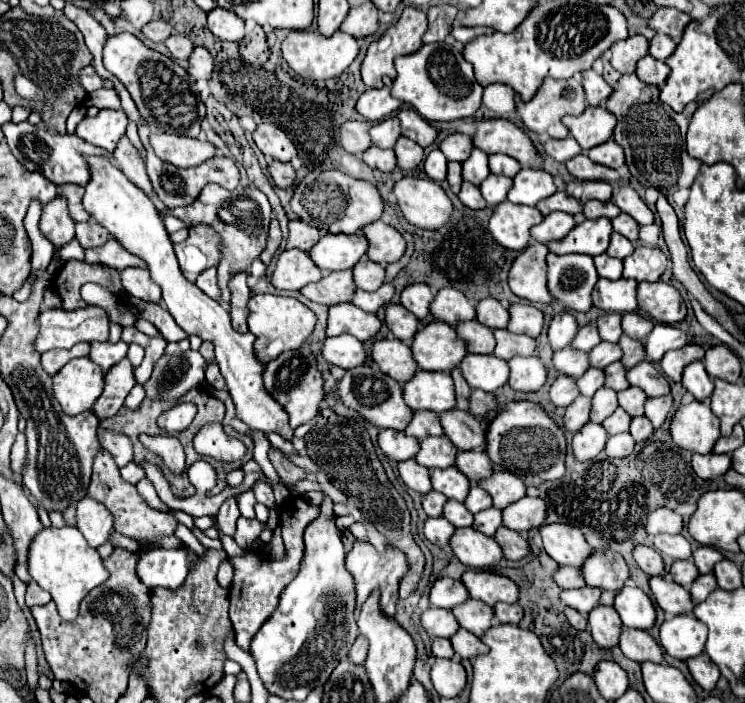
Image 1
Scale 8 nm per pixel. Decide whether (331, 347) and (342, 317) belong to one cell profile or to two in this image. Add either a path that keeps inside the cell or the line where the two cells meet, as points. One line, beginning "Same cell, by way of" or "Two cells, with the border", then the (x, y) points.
Two cells, with the border (327, 337), (341, 336), (342, 334), (351, 334), (352, 336), (354, 336), (354, 338), (357, 338), (358, 340), (360, 340), (360, 342), (363, 343)

